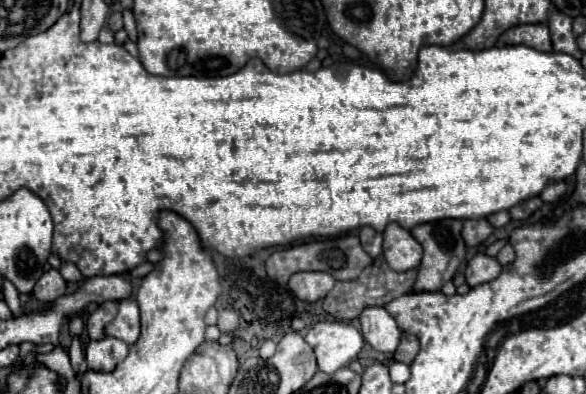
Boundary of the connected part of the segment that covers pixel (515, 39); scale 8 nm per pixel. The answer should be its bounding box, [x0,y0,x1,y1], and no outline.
[499,24,551,52]

